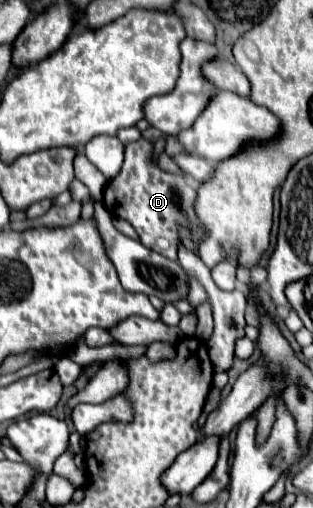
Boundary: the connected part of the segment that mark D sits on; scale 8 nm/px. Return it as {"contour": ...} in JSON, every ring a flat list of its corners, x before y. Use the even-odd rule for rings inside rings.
{"contour":[[138,139,126,145,124,165,120,173,108,181,104,193,104,205,112,215,126,219,138,233,142,245,176,259,178,255,178,227,186,225,184,209,194,209,196,187,192,187,182,173,168,173,154,161,154,145,146,139]]}

